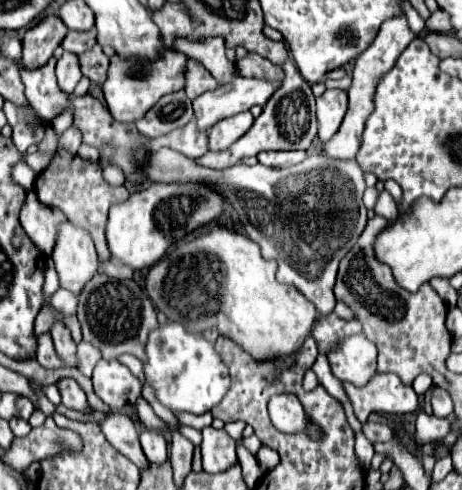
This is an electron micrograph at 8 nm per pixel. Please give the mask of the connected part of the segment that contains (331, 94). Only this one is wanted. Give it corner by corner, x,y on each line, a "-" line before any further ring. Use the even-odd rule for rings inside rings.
327,89
317,97
317,121
319,121
319,141
327,143
337,129
347,111
347,93
339,89

